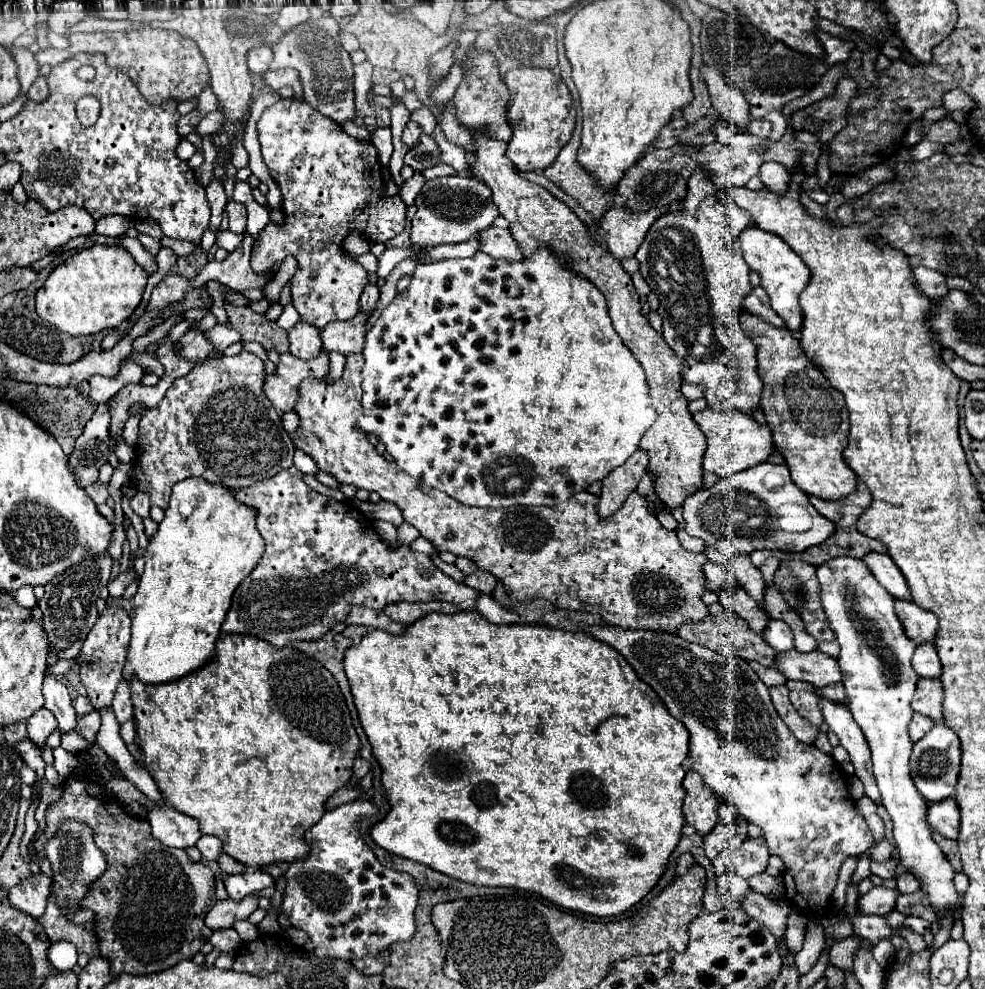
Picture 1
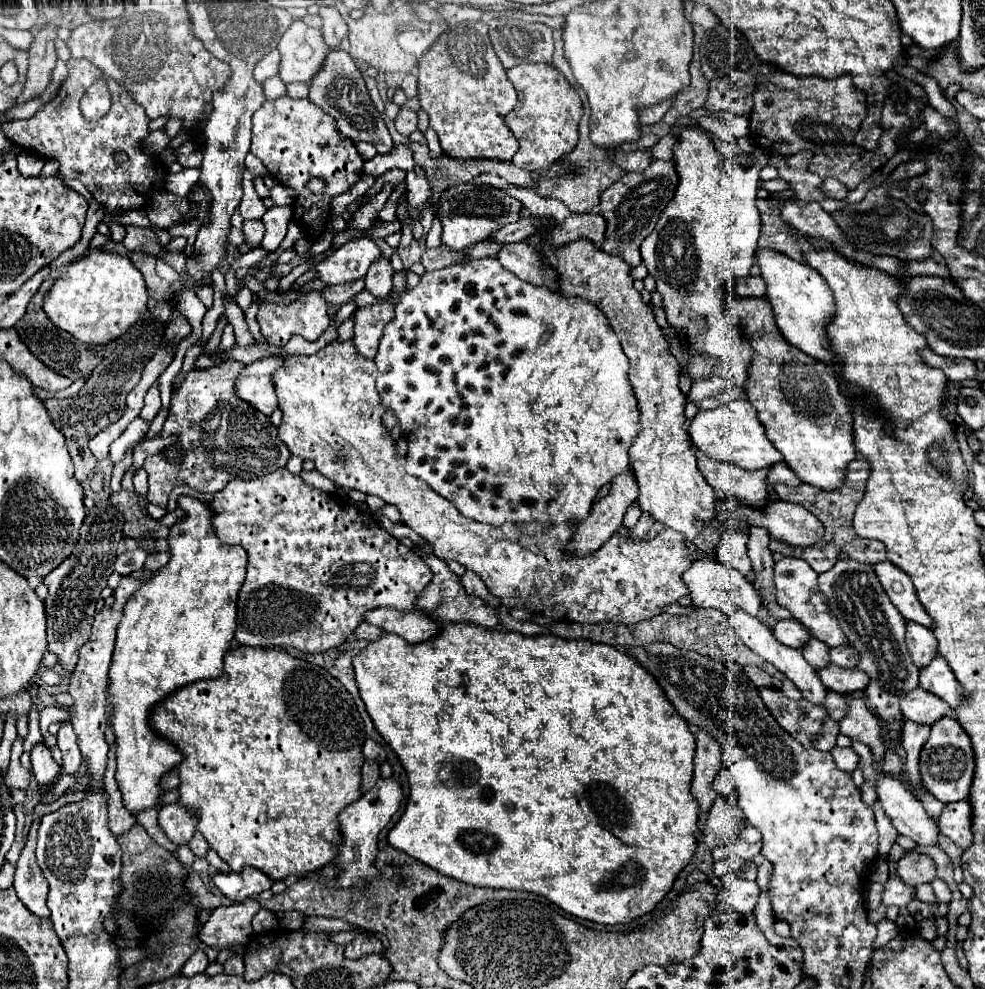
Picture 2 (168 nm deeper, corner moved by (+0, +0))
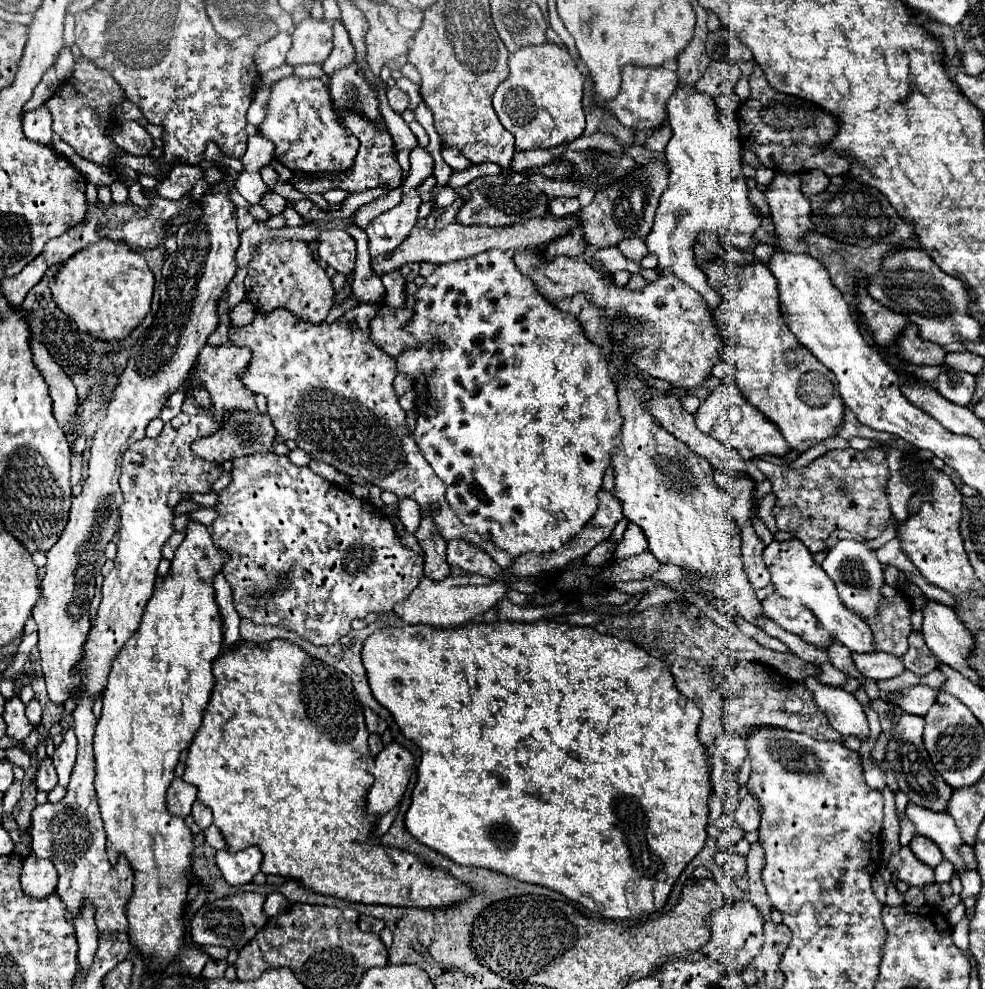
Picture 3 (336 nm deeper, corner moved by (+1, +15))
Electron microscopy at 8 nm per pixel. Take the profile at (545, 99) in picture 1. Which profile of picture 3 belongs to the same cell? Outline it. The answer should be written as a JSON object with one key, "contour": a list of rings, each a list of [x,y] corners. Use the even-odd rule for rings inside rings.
{"contour":[[[539,44],[519,48],[509,56],[509,76],[493,94],[493,108],[505,130],[515,136],[517,150],[553,148],[573,142],[585,130],[585,114],[581,106],[585,78],[577,70],[565,46]]]}

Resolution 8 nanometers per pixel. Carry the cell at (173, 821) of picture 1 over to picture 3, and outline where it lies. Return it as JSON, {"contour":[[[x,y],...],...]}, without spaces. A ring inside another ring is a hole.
{"contour":[[[173,778],[169,790],[167,790],[167,806],[171,814],[177,814],[181,818],[187,818],[191,814],[191,806],[197,798],[197,788],[183,782],[181,778]]]}

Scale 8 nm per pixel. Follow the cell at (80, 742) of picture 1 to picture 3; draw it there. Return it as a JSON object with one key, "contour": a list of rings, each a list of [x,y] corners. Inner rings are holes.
{"contour":[[[37,856],[25,858],[21,874],[23,892],[33,898],[45,898],[57,888],[57,870],[51,860],[41,860]]]}

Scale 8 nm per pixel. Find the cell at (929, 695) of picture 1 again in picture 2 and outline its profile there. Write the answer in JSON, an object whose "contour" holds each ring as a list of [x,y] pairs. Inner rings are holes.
{"contour":[[[922,687],[910,691],[902,707],[906,719],[916,723],[928,723],[928,725],[940,721],[950,711],[950,705],[944,699],[940,699],[938,695],[930,695],[930,691],[924,691]]]}

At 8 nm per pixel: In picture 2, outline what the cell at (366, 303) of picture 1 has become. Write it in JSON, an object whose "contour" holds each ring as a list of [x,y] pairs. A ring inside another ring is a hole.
{"contour":[[[382,255],[366,275],[366,291],[382,299],[382,295],[388,295],[388,291],[392,289],[392,275],[394,271],[390,267],[390,259]]]}

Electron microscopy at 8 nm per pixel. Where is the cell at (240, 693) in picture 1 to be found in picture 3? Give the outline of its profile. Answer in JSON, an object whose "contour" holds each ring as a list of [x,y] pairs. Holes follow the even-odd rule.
{"contour":[[[271,640],[269,644],[253,644],[253,642],[241,642],[235,648],[223,650],[221,656],[215,660],[213,666],[213,676],[215,676],[215,686],[209,698],[209,704],[203,712],[203,724],[197,730],[195,740],[191,742],[189,756],[187,756],[187,768],[183,774],[183,780],[197,786],[199,794],[197,798],[211,808],[213,812],[213,824],[223,832],[227,848],[229,850],[241,850],[247,846],[257,846],[263,854],[263,864],[261,872],[263,874],[275,874],[275,876],[287,876],[297,882],[301,882],[307,890],[325,894],[325,896],[335,896],[347,902],[363,902],[363,904],[387,904],[387,906],[403,906],[403,908],[427,908],[427,910],[443,910],[451,908],[455,904],[467,902],[469,896],[473,896],[473,890],[451,876],[447,870],[433,868],[425,864],[419,856],[405,852],[401,848],[385,848],[379,844],[367,844],[373,838],[373,830],[377,824],[377,818],[367,814],[367,790],[373,784],[373,776],[369,768],[373,766],[373,756],[367,748],[367,738],[369,732],[365,728],[363,720],[363,708],[361,702],[357,700],[353,692],[351,680],[343,674],[331,668],[329,664],[309,656],[303,652],[297,644],[287,642],[287,640]]]}

